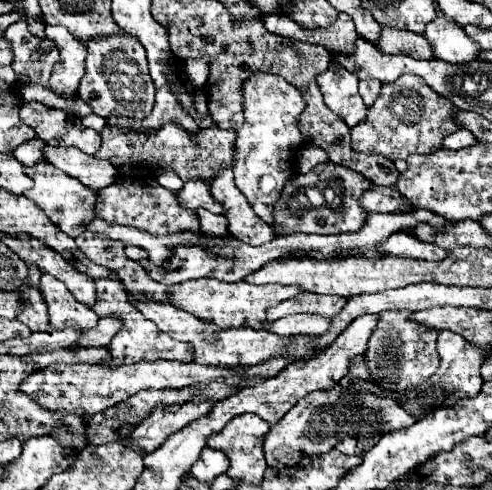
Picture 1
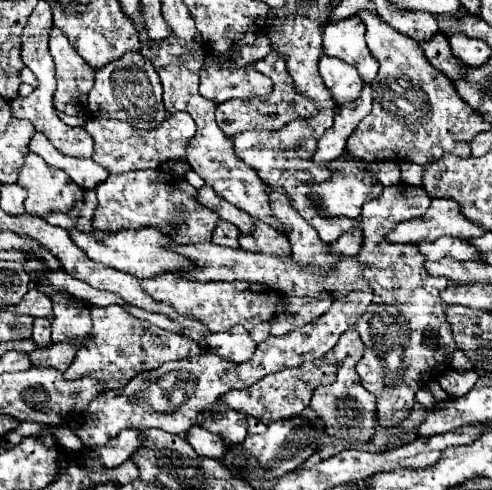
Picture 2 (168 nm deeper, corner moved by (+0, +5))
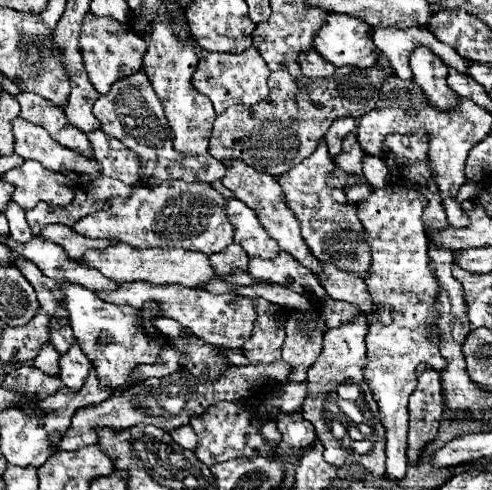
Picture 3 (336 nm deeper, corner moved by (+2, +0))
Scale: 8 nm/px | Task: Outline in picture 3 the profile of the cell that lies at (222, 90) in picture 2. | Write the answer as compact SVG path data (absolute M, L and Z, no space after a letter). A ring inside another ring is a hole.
M195 43L195 53L199 57L199 67L193 75L193 87L201 93L207 95L215 107L215 113L223 113L231 105L255 105L267 99L269 87L267 87L267 77L269 77L269 67L263 63L259 51L255 47L249 47L243 53L211 53L203 51Z

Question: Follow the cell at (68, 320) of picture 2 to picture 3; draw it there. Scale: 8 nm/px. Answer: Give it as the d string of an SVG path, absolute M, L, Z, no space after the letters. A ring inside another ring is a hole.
M75 339L71 343L71 347L59 357L59 373L61 373L61 379L63 383L69 387L69 389L79 389L89 373L89 367L91 367L91 361L87 359L87 355L81 351L79 347L79 341Z

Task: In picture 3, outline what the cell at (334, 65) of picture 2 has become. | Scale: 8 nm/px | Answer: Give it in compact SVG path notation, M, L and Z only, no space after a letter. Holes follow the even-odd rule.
M309 51L307 55L303 55L301 67L303 67L303 73L311 79L327 79L327 77L333 77L337 71L337 67L321 59L317 51Z

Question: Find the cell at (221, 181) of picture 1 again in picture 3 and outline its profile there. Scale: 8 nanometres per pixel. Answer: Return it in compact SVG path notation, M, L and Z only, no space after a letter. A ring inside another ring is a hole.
M279 251L275 259L249 257L249 273L255 279L265 279L289 287L291 291L309 297L315 305L323 305L323 301L327 299L327 293L319 285L317 277L311 271L307 271L307 267L303 267L299 261L291 259L287 251Z

